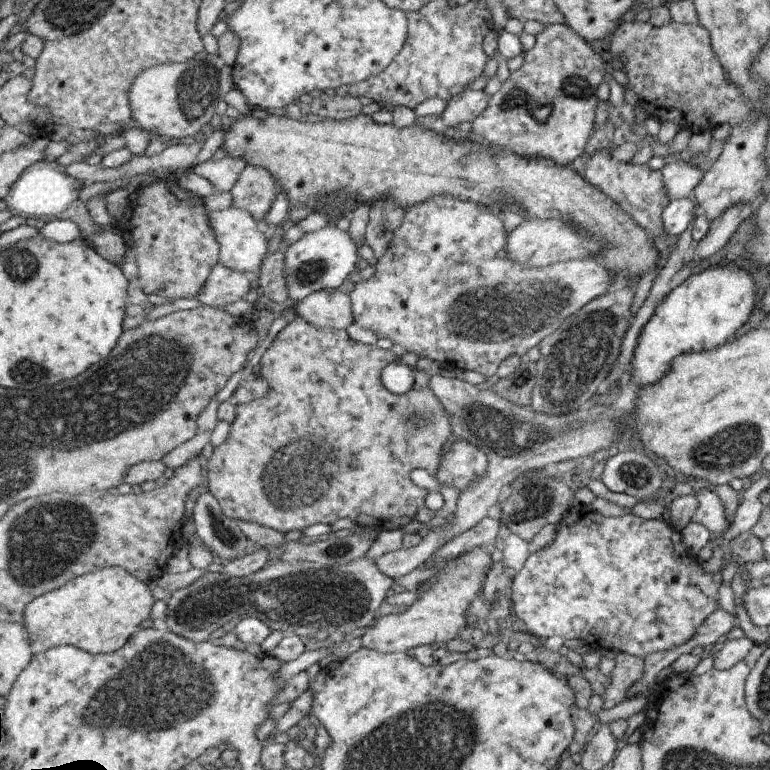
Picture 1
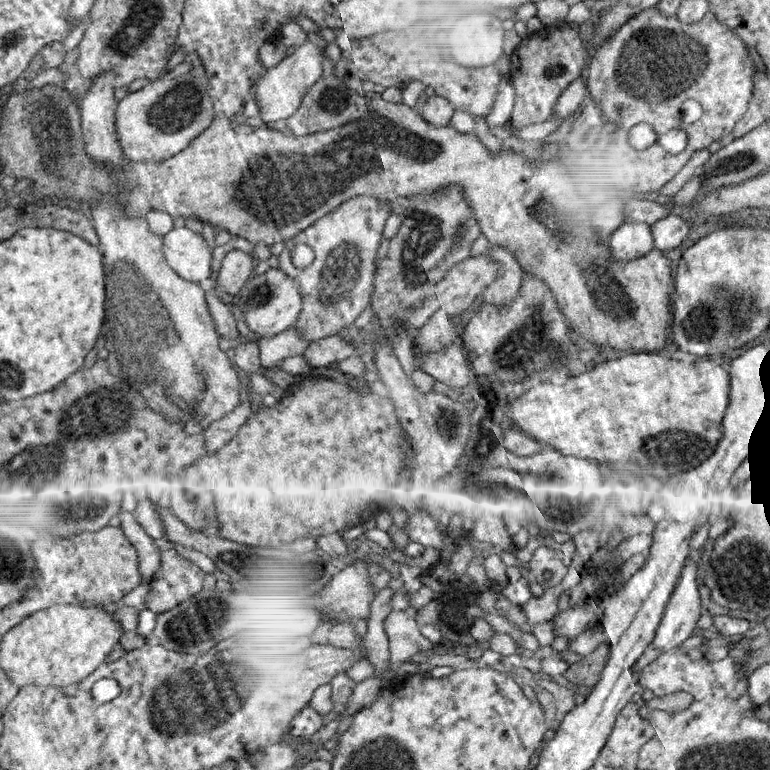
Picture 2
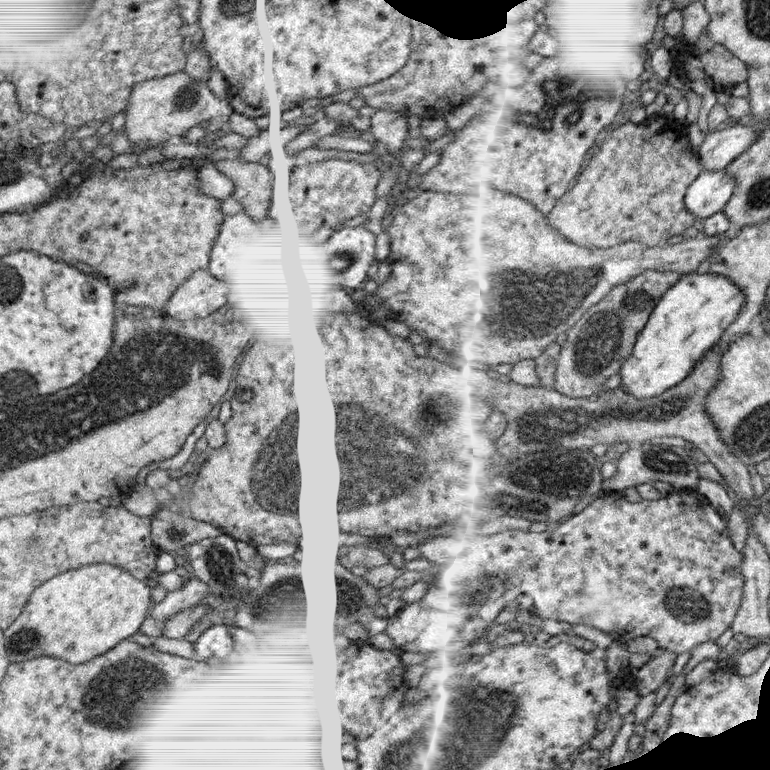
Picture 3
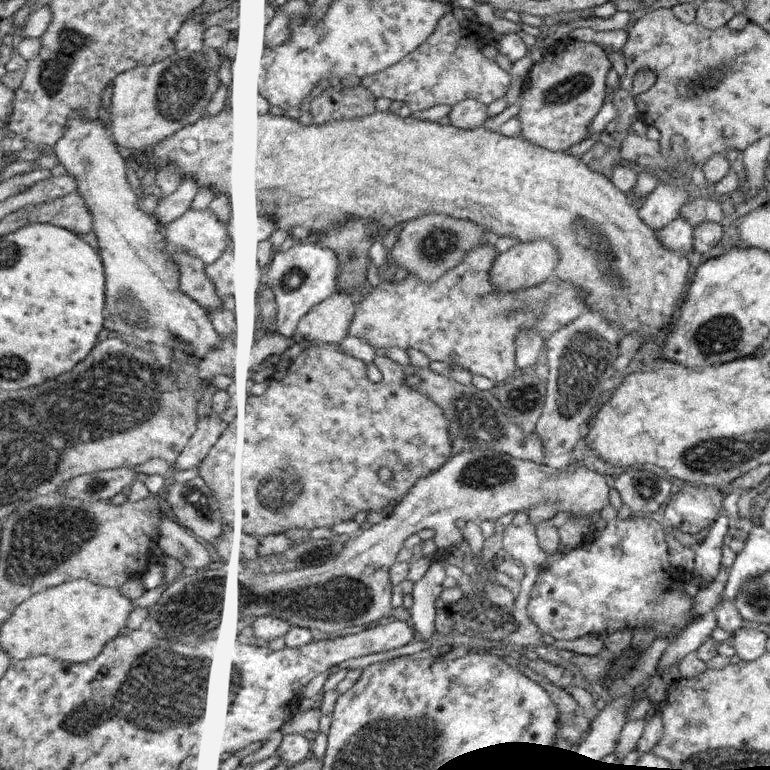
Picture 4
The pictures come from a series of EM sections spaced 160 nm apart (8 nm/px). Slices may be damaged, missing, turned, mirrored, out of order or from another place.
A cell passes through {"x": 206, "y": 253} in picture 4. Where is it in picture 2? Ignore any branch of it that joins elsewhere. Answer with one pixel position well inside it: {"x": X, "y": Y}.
{"x": 186, "y": 252}

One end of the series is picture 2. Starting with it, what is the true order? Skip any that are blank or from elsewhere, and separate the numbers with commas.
2, 4, 1, 3

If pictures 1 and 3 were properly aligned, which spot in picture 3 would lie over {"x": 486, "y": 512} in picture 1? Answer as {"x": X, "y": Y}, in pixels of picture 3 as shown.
{"x": 509, "y": 504}

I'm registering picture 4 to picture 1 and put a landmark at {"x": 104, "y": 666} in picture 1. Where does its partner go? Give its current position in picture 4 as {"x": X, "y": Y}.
{"x": 99, "y": 666}

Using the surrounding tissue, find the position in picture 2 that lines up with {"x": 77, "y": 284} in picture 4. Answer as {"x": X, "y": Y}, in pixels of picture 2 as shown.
{"x": 89, "y": 295}

